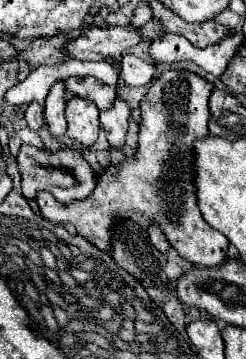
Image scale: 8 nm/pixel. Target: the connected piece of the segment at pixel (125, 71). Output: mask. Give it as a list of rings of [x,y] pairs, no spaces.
[[[121,55],[121,77],[127,85],[147,85],[155,73],[155,65],[131,55]]]

